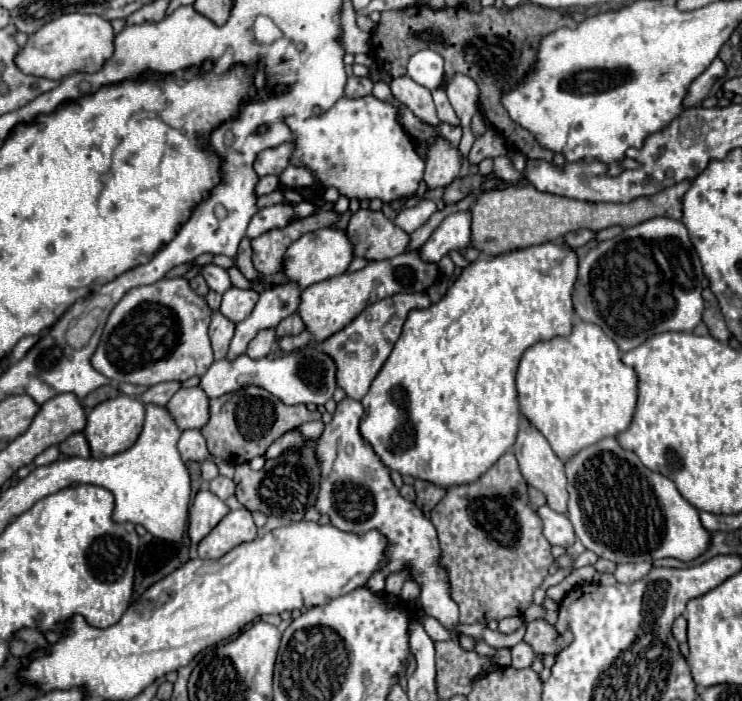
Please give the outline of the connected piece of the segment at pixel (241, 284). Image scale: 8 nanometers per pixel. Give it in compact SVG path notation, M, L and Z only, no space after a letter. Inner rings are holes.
M230 266L228 270L228 276L230 276L230 282L236 286L236 288L254 288L254 290L258 290L258 292L262 292L266 286L262 286L262 284L252 284L252 282L246 282L246 278L242 276L242 272L236 268L236 266Z

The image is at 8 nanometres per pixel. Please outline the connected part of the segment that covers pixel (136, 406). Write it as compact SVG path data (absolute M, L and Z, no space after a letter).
M122 394L122 396L104 400L98 406L94 406L88 412L88 422L86 422L86 428L84 428L84 436L88 440L92 458L114 456L118 452L128 450L136 442L136 438L142 430L142 424L144 424L144 404L138 398Z

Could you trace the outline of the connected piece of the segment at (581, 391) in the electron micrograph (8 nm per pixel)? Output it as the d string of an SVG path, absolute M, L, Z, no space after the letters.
M578 320L570 336L556 336L552 340L538 342L524 352L516 374L516 388L522 418L526 418L538 432L542 432L554 454L566 462L582 448L596 444L606 436L618 436L630 426L636 410L638 378L630 366L622 364L622 352L614 340L610 340L596 324Z

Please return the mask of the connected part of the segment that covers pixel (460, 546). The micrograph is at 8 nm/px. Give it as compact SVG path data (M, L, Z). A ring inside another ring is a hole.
M506 452L484 476L470 484L458 484L446 488L446 496L436 504L430 516L438 530L442 564L450 574L452 598L460 608L460 624L488 622L490 618L502 620L506 616L520 616L532 602L534 590L548 576L548 568L554 562L550 554L550 542L542 534L542 520L530 508L526 482L518 470L518 462L512 452Z

